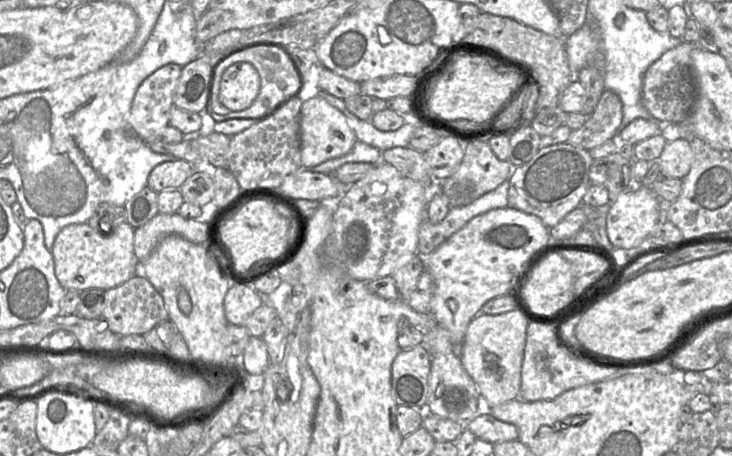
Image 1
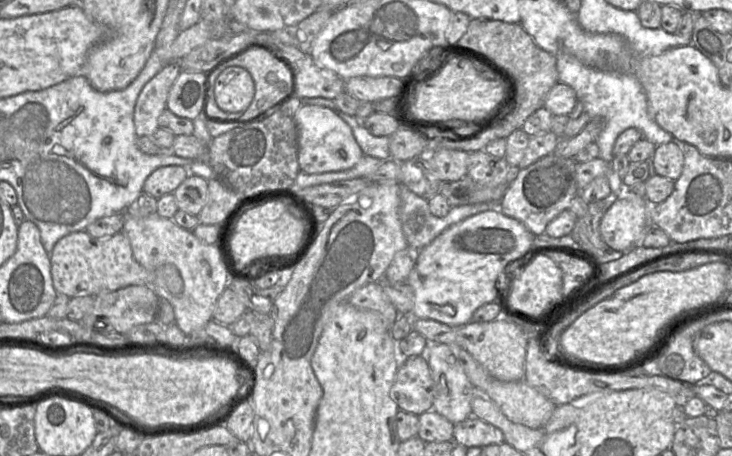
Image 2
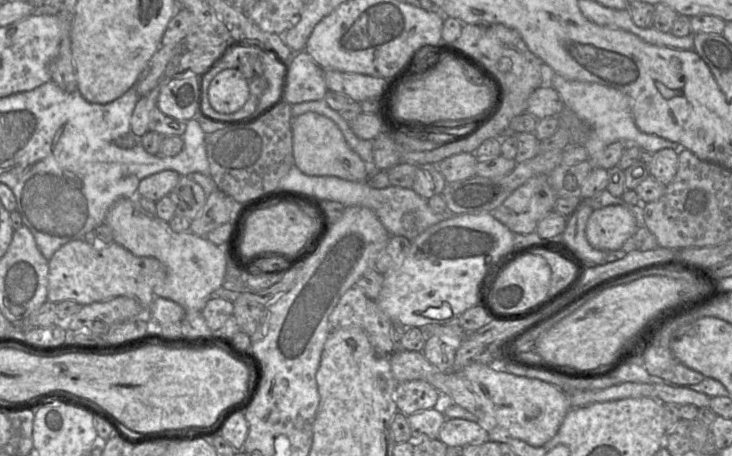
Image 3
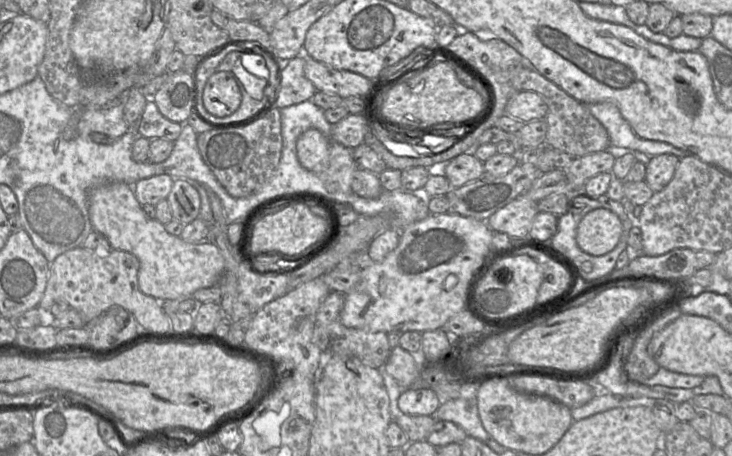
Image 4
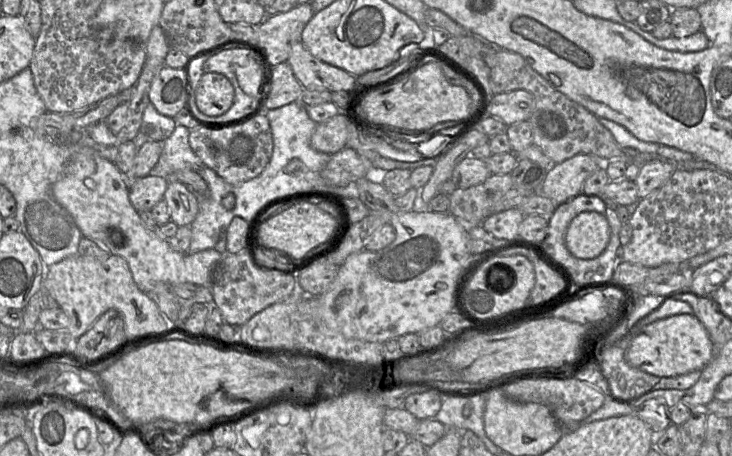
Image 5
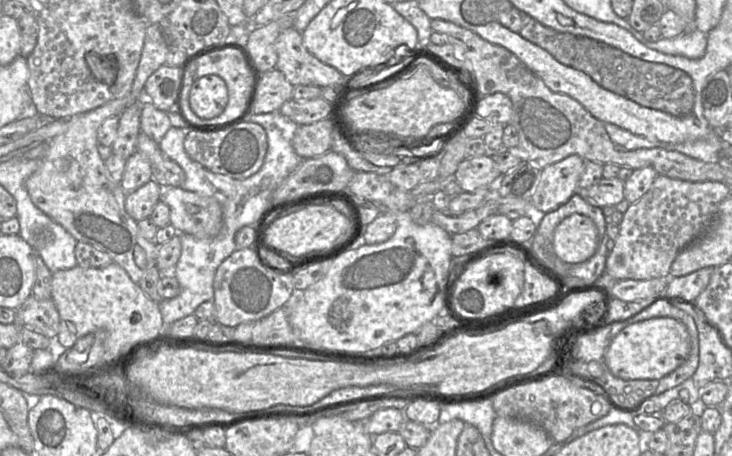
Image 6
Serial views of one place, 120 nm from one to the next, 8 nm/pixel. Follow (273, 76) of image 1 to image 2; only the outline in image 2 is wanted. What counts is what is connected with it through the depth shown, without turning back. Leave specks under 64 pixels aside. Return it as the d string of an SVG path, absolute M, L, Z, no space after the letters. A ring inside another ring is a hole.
M246 48L235 58L224 62L209 75L207 88L213 87L218 75L229 66L245 68L254 82L253 100L239 120L246 120L270 108L290 90L289 70L269 52L259 48Z

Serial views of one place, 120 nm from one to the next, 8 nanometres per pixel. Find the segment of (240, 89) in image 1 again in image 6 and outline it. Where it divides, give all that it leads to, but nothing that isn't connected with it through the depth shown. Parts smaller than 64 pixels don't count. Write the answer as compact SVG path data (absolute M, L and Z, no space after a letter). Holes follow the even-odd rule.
M206 75L197 79L189 93L190 108L202 119L220 116L228 104L228 89L217 75Z

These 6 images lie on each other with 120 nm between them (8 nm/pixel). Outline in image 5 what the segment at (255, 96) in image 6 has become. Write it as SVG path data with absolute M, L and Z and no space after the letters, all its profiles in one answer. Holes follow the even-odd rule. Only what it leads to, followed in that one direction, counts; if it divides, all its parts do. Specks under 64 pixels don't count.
M288 62L275 65L270 71L262 110L277 109L293 102L299 102L303 90Z

